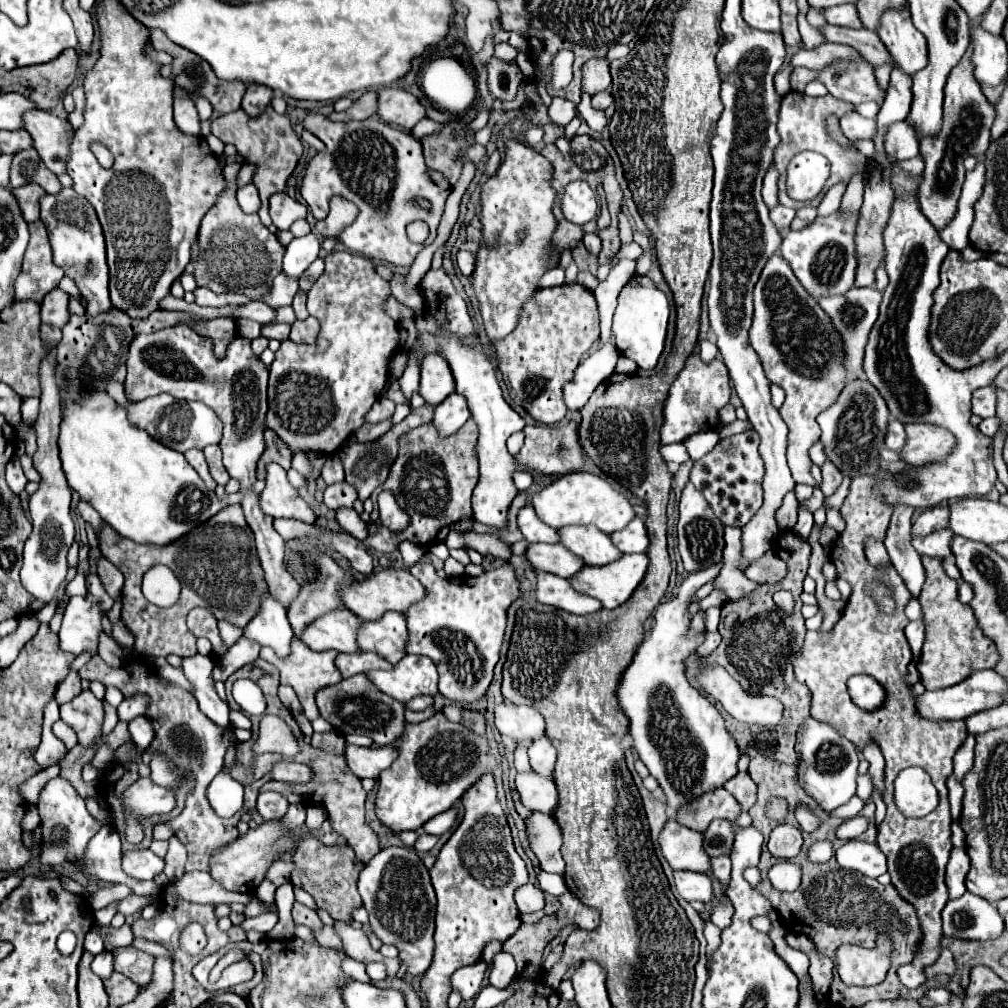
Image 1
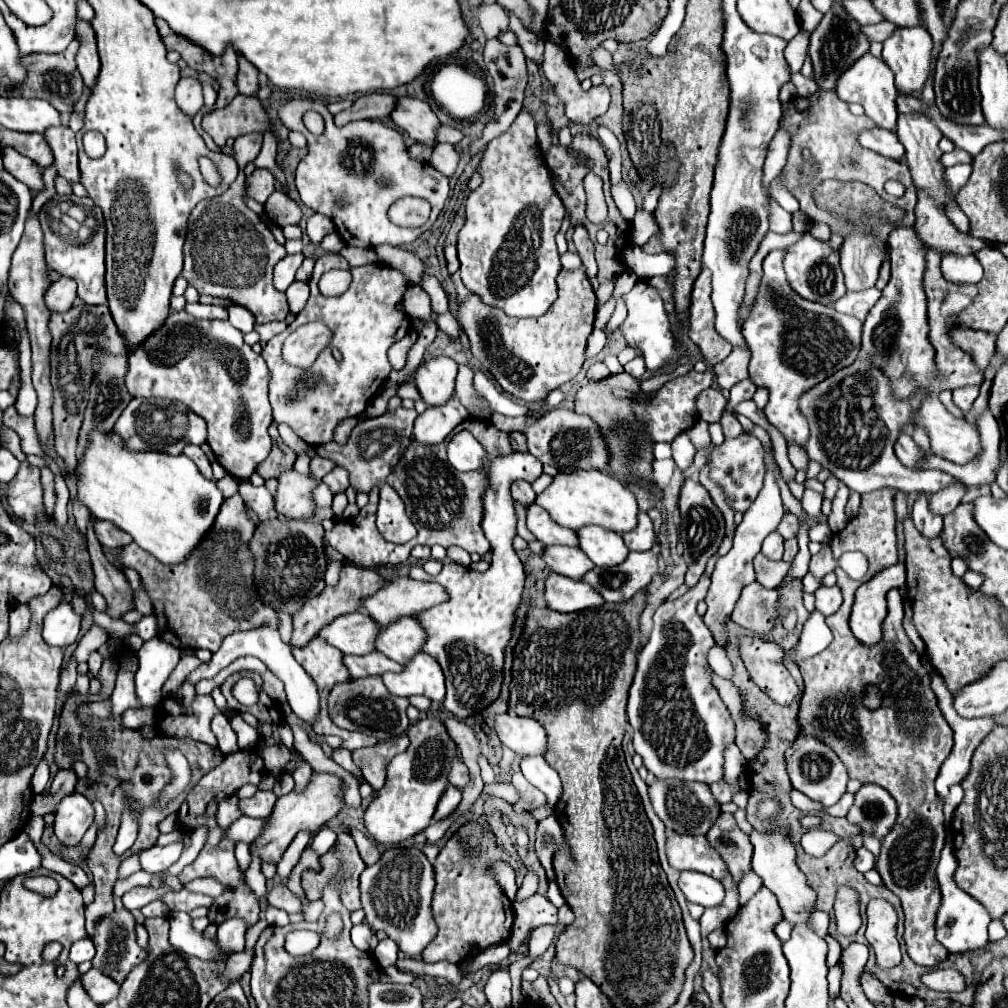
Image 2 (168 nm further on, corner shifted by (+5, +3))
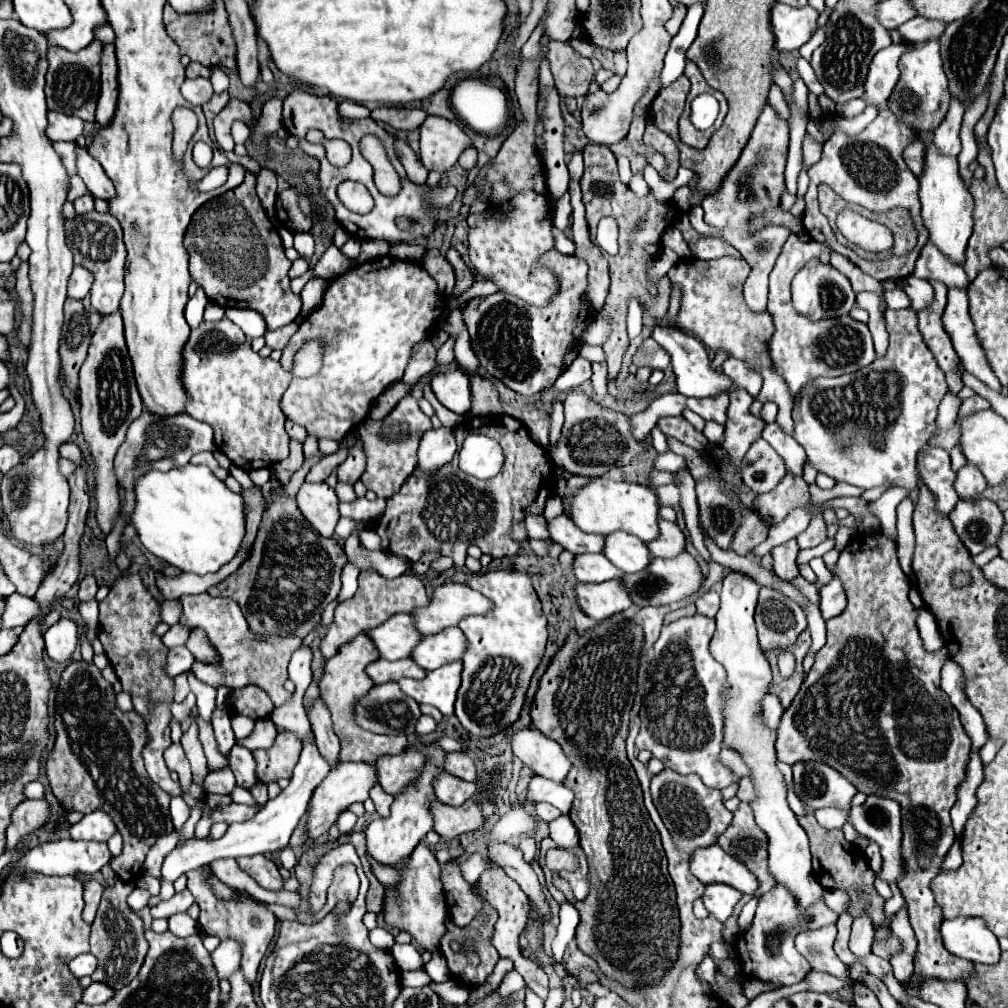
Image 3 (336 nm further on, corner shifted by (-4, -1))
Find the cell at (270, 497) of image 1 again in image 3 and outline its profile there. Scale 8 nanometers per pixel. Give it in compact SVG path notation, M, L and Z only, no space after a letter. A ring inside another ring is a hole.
M304 482L298 490L296 502L298 502L298 508L304 514L304 518L322 536L334 534L334 526L340 518L340 514L336 514L338 496L334 496L334 488L330 488L326 482L322 482L322 484Z

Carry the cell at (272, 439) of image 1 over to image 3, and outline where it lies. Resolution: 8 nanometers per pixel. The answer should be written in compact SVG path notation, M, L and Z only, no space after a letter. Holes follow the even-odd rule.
M290 440L290 456L278 464L272 466L274 470L274 480L278 480L280 484L286 484L290 480L290 476L302 466L304 456L302 456L302 444L298 440Z

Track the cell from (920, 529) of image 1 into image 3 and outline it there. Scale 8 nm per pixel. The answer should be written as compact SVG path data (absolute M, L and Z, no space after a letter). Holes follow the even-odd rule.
M966 464L958 476L956 476L956 482L954 482L954 490L958 494L960 500L974 500L974 498L980 498L984 488L986 488L986 480L982 478L982 472L976 468L976 466L970 466Z

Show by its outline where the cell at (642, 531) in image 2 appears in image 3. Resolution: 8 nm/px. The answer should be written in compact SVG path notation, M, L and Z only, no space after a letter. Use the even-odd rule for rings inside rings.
M664 518L658 520L660 526L660 536L656 540L652 540L648 546L652 556L660 556L660 558L674 558L674 554L680 554L686 546L686 538L682 534L682 530L678 528L678 524L668 522Z

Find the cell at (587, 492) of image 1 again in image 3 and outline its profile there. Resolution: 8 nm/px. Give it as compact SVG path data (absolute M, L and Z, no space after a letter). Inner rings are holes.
M606 476L592 478L586 486L582 486L566 504L566 512L572 522L582 532L594 534L610 534L614 530L624 530L628 534L638 536L642 542L650 542L658 536L658 502L656 494L640 484L630 482L614 482Z

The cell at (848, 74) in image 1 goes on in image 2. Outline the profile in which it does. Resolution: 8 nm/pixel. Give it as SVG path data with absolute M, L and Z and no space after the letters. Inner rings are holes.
M865 54L861 56L847 72L841 74L841 78L837 80L837 96L845 102L857 102L865 108L865 114L877 122L877 126L887 128L887 130L895 130L897 124L897 88L893 84L893 72L889 70L889 66L881 60L875 58L873 54Z

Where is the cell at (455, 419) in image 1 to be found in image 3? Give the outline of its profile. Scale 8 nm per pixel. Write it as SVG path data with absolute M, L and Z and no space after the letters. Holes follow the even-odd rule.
M446 426L432 428L420 440L418 466L422 470L426 470L426 472L438 470L440 466L444 466L446 462L452 460L454 452L456 452L454 430L452 428L446 428Z

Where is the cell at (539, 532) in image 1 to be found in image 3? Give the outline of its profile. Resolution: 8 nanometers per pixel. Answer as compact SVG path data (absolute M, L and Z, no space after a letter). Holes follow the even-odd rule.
M562 514L556 516L546 524L550 532L550 540L558 542L564 550L572 554L584 554L584 552L602 552L602 536L598 534L586 534L574 526L574 522Z

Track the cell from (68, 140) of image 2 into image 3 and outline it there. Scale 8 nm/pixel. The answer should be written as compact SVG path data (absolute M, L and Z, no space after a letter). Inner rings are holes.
M84 146L76 148L76 166L78 166L78 176L84 180L88 192L94 198L102 198L102 200L110 200L114 196L114 186L110 182L110 178L106 178L102 166L88 154L88 150Z

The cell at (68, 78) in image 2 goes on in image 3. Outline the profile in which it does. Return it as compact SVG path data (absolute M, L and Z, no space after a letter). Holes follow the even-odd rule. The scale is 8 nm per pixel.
M92 40L86 48L78 52L68 52L58 46L48 48L46 80L54 82L54 110L94 122L94 110L96 110L98 86L100 86L100 70L98 70L100 52L102 52L102 42L98 40Z

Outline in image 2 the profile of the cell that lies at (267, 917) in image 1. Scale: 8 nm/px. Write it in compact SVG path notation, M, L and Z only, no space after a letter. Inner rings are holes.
M223 920L217 928L217 944L225 952L243 952L245 948L245 920Z

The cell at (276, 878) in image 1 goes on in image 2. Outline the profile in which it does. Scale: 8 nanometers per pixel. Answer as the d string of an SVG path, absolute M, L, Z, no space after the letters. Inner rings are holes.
M325 826L325 828L321 828L321 830L315 834L311 848L317 850L317 854L321 856L321 854L325 854L333 844L335 844L335 832Z

